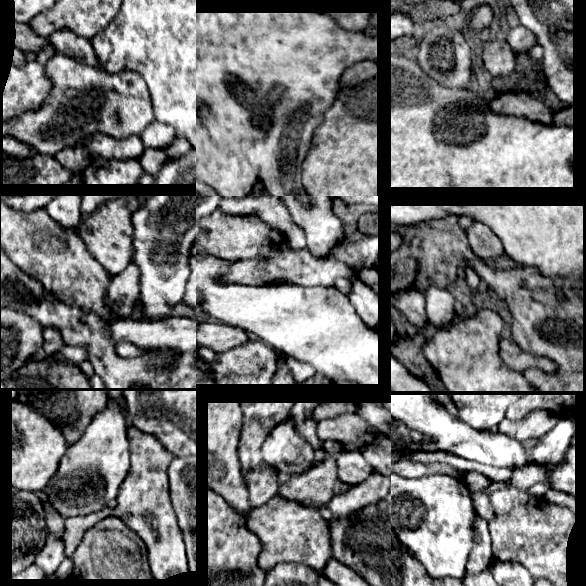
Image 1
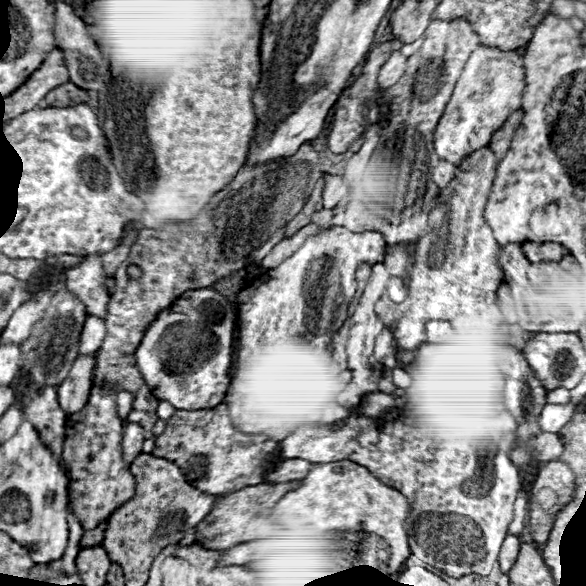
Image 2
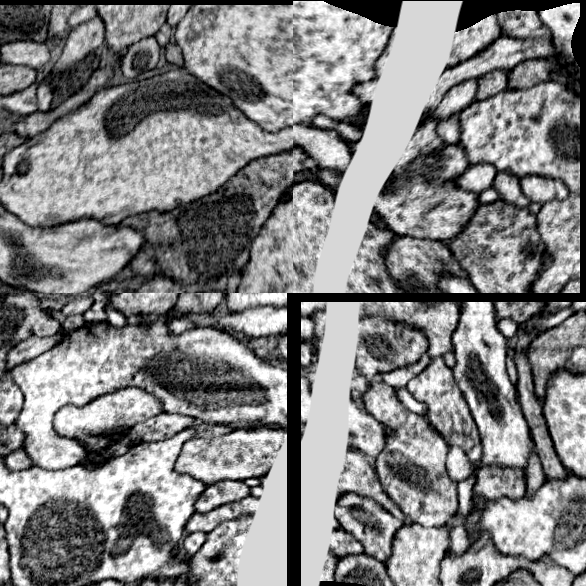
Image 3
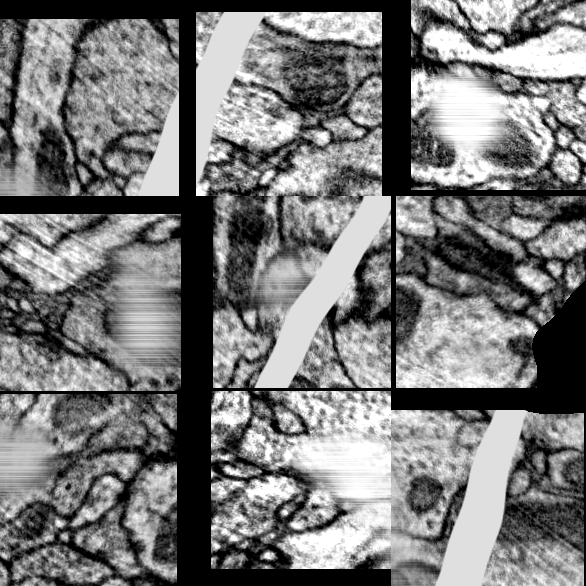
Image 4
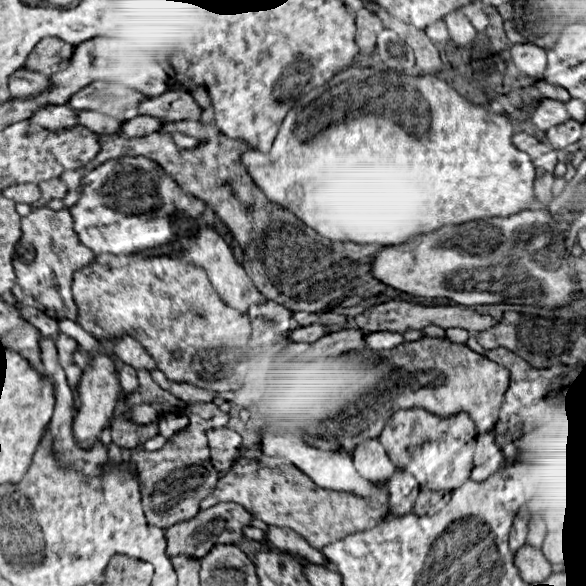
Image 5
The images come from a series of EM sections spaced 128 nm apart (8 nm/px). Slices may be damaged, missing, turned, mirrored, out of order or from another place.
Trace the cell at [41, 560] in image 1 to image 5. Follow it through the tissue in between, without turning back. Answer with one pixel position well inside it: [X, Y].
[55, 534]

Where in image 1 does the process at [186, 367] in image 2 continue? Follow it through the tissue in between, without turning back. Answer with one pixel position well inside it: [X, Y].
[159, 135]

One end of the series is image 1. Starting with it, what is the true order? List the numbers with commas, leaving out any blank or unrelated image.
1, 4, 3, 5, 2

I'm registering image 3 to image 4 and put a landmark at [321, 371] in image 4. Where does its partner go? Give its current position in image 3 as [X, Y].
[477, 556]

